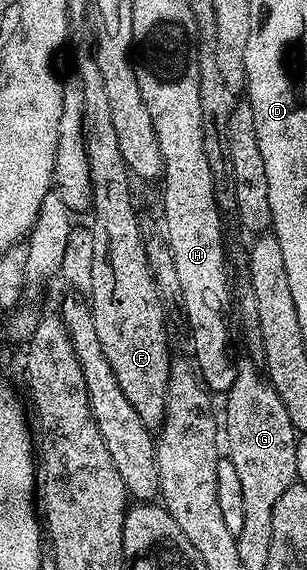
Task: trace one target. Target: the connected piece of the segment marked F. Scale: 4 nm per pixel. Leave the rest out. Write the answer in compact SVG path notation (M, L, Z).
M81 52L81 68L75 72L76 77L81 82L83 90L83 120L85 122L85 149L89 154L89 169L91 170L91 184L93 186L93 202L91 205L91 213L93 212L93 224L91 223L92 249L92 283L91 290L87 294L87 303L93 309L93 317L95 318L95 331L99 337L99 346L103 346L103 354L107 358L107 362L111 365L111 371L115 373L115 382L119 382L119 390L123 390L124 397L127 402L131 402L131 406L135 408L135 414L139 414L139 418L143 420L146 427L150 430L160 429L161 421L165 419L165 403L167 402L167 386L169 385L169 365L171 363L171 355L169 356L169 332L165 329L165 312L167 313L166 305L161 303L161 296L157 293L157 283L153 280L153 275L149 269L149 259L145 253L146 237L141 236L141 224L137 221L137 208L133 205L133 192L129 189L129 180L131 181L131 173L129 167L125 165L123 154L119 154L119 138L115 134L115 125L111 123L111 109L107 103L107 89L103 83L103 73L99 70L99 62L95 52Z

